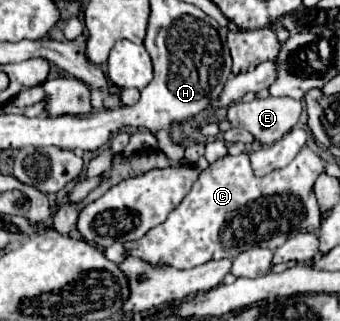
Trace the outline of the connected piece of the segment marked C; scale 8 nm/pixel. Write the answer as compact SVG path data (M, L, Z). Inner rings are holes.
M303 148L297 158L287 164L285 168L273 170L267 176L255 176L249 159L249 154L241 153L239 156L223 156L209 164L193 184L191 192L181 200L181 204L167 216L167 220L155 228L151 228L141 240L127 242L131 256L143 258L155 266L175 266L175 268L195 268L199 264L205 264L209 260L221 260L229 258L233 260L241 252L263 246L269 250L279 248L289 236L297 232L315 232L315 228L321 226L321 212L313 194L313 184L323 172L323 160L311 150Z

